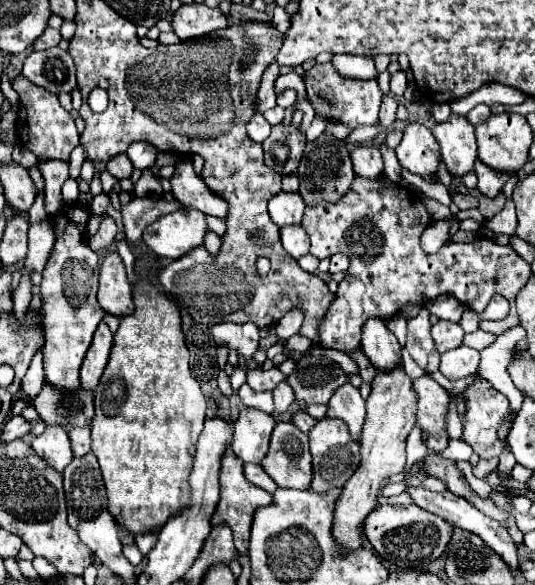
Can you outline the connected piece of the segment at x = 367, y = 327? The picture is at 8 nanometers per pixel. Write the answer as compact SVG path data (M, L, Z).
M380 319L364 323L362 351L378 371L392 371L402 365L402 345Z

